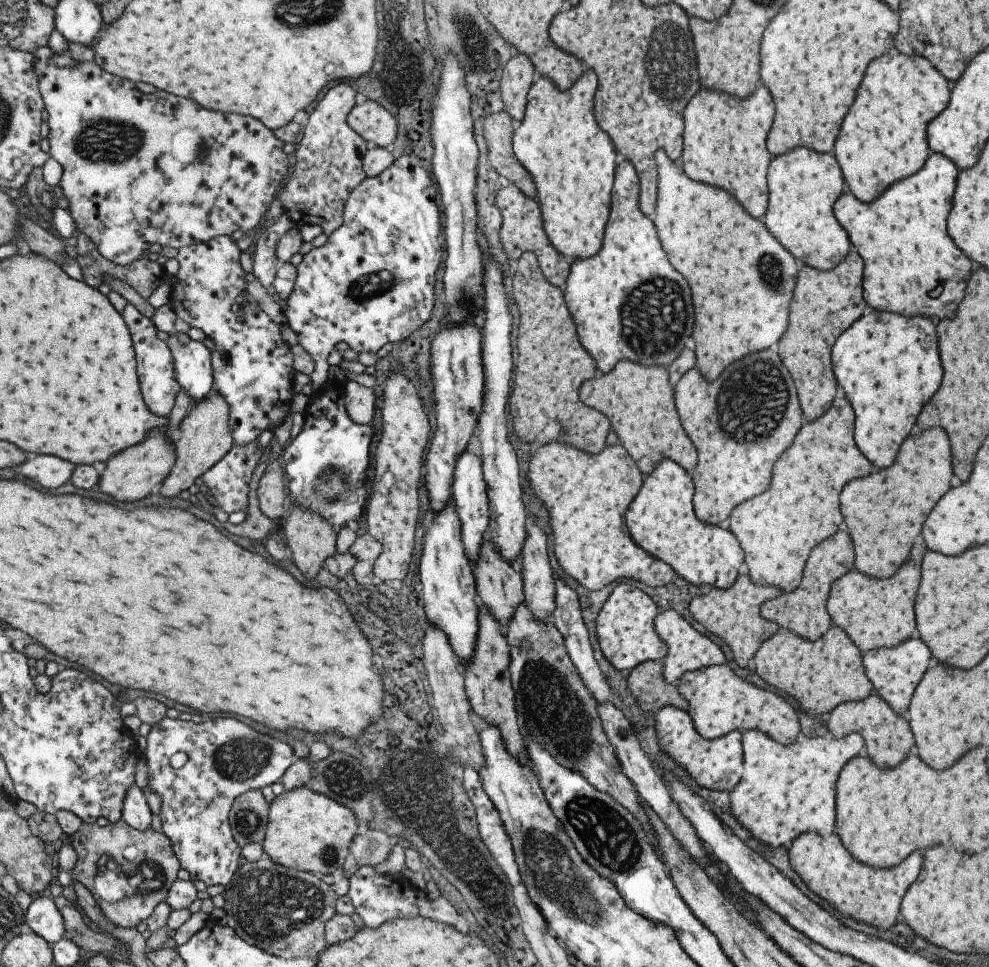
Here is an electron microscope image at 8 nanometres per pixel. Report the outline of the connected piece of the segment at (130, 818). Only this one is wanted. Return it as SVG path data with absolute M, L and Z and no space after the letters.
M129 786L127 792L123 794L123 802L121 802L121 820L139 832L151 828L152 813L145 801L145 795L146 791L137 788L137 786Z

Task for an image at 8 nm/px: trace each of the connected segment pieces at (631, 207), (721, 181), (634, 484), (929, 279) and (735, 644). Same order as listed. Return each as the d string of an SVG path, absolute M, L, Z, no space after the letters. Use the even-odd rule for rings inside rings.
M627 160L617 164L601 248L589 258L571 260L565 286L562 289L567 310L575 324L578 342L595 360L595 366L603 374L611 372L617 360L667 368L685 348L685 340L691 336L691 326L693 326L689 286L683 280L683 276L677 274L667 262L650 217L644 216L639 211L638 191L638 177L633 166Z
M701 88L691 96L687 108L683 108L682 118L681 170L685 176L695 182L725 188L749 216L761 218L768 200L765 170L771 162L765 150L765 136L773 120L771 96L767 90L759 88L749 98L739 100L727 93Z
M558 441L533 447L527 480L531 493L547 510L549 526L553 533L555 560L567 576L571 576L572 580L577 580L587 590L600 590L619 578L637 580L640 584L651 588L665 586L675 578L671 566L647 554L643 548L639 548L625 527L624 515L641 487L642 476L635 462L627 456L627 452L621 446L603 448L596 454L586 454L569 444Z
M931 154L923 168L887 188L875 202L861 204L851 194L841 194L833 204L832 212L837 223L845 230L851 248L857 250L861 256L864 268L862 273L862 294L867 309L874 311L895 313L904 317L931 316L935 324L943 318L951 318L953 310L959 306L963 298L968 277L971 275L971 262L963 256L951 238L945 232L945 218L951 210L951 196L955 188L957 168L943 156ZM941 286L941 294L931 298L929 291Z
M741 575L729 589L705 587L705 591L700 591L698 596L689 600L688 609L695 622L725 642L735 664L743 668L754 656L761 642L771 638L779 630L773 622L760 615L760 606L765 600L771 600L775 596L779 596L779 590L771 586L755 586L751 584L748 576Z

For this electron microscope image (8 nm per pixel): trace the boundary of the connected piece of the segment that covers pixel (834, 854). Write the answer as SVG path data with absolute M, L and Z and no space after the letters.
M835 832L826 837L813 833L801 833L788 848L788 861L801 882L821 900L828 902L843 916L873 928L886 930L897 922L901 896L907 886L917 878L921 856L913 852L899 866L889 870L867 868L851 858Z

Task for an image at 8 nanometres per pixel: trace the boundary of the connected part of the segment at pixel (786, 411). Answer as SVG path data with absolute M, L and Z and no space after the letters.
M769 348L729 364L713 382L705 382L697 370L689 370L677 380L672 392L681 426L697 450L697 464L695 470L690 472L694 490L693 513L703 524L719 524L728 518L735 506L767 490L773 462L791 444L797 430L801 428L801 412L795 386L777 352Z

